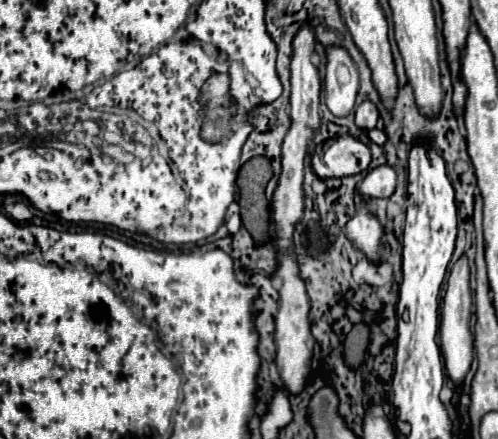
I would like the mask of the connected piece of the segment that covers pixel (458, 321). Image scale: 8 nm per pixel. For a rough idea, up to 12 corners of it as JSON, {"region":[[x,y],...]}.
{"region":[[462,255],[448,277],[440,347],[462,385],[474,357],[472,291]]}

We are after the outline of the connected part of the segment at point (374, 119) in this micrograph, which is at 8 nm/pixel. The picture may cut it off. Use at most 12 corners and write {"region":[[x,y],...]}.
{"region":[[370,101],[356,109],[356,125],[374,129],[380,117],[378,107]]}

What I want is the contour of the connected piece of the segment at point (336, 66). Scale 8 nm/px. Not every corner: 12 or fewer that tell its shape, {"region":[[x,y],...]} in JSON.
{"region":[[330,47],[326,107],[346,117],[360,87],[358,67],[342,47]]}

